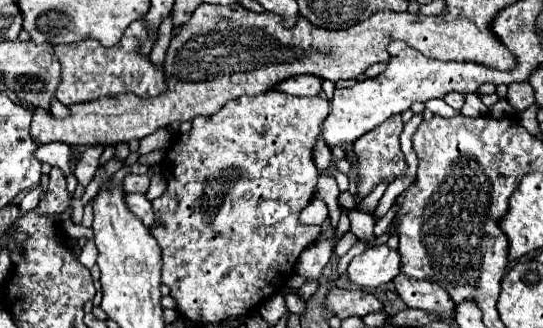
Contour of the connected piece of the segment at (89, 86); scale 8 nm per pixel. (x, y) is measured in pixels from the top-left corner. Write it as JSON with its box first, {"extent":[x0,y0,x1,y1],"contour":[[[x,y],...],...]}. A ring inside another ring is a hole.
{"extent":[53,19,167,105],"contour":[[[147,19],[133,21],[129,29],[123,33],[121,41],[107,49],[99,45],[95,39],[79,41],[75,45],[55,45],[53,51],[59,57],[61,63],[61,83],[57,89],[57,99],[63,105],[71,103],[87,103],[95,101],[103,95],[115,95],[115,93],[135,93],[139,97],[157,97],[167,91],[165,71],[163,67],[155,65],[149,57],[143,57],[139,53],[139,47],[149,41],[149,29]]]}

